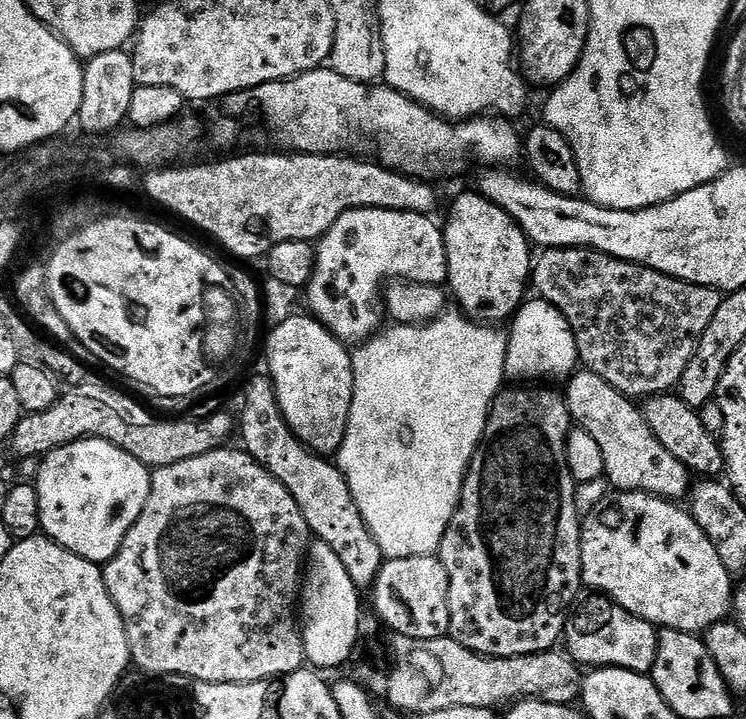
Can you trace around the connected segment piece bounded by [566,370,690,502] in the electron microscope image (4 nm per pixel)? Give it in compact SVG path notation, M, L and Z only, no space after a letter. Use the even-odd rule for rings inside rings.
M580 370L567 381L566 399L573 421L584 428L602 449L604 476L613 489L622 492L645 492L660 496L663 500L680 502L689 495L690 473L686 465L678 462L654 438L650 426L644 420L643 411L636 408L623 392L610 386L598 374Z

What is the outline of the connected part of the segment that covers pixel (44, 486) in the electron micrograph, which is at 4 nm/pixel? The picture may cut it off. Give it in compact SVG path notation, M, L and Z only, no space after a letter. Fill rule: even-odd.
M79 440L73 444L67 444L61 448L56 448L53 452L49 452L47 456L39 461L40 473L34 477L36 493L38 494L38 506L40 507L40 527L43 535L49 540L54 540L62 545L66 550L70 550L74 554L78 554L82 558L86 558L91 564L99 564L101 566L108 563L109 560L118 554L118 550L122 546L122 542L126 538L126 534L134 526L134 522L138 522L138 518L142 514L142 510L146 506L146 498L150 498L150 486L152 485L152 472L142 463L138 462L138 458L134 458L130 454L126 454L126 450L122 450L118 446L114 446L105 440Z

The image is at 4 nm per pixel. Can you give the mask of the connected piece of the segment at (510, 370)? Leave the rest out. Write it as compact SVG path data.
M532 298L511 317L504 375L512 382L567 381L577 371L580 355L570 322L552 304Z

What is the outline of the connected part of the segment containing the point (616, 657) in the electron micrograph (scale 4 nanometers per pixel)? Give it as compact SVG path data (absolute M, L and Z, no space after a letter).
M603 594L588 595L592 596L585 595L575 605L564 625L562 644L567 655L580 666L588 664L597 668L625 668L631 672L651 673L656 657L657 625L630 614Z

